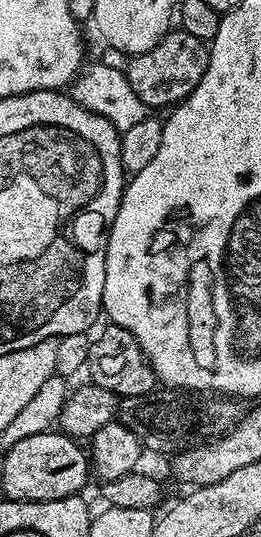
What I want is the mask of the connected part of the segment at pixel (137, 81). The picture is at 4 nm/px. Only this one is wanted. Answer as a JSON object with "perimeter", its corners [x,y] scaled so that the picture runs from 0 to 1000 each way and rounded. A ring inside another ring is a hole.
{"perimeter":[[[701,52],[644,58],[586,88],[552,99],[521,99],[479,121],[479,134],[494,147],[494,162],[525,175],[525,184],[556,192],[582,205],[621,196],[667,197],[739,171],[770,140],[785,140],[785,125],[801,125],[808,101],[797,78],[755,73],[755,65],[724,65]]]}

